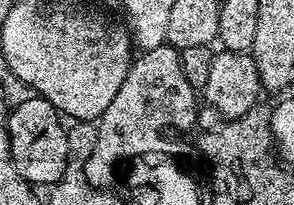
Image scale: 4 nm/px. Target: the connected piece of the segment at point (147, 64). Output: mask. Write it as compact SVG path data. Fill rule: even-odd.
M162 44L157 46L156 49L150 49L148 51L143 52L131 62L131 66L129 69L128 77L124 79L124 83L120 85L120 89L117 90L116 97L112 101L112 105L108 105L108 109L104 109L104 113L102 114L101 119L97 120L96 126L98 128L98 136L96 137L96 147L92 149L92 153L89 157L87 157L85 161L86 168L86 176L88 177L90 184L92 186L99 189L107 189L106 187L110 187L114 182L118 179L118 166L121 163L129 164L131 161L136 159L141 159L144 153L160 153L164 157L178 157L181 156L181 151L185 149L186 143L182 140L182 135L186 135L190 130L193 129L194 126L198 123L198 103L200 107L200 99L196 96L195 88L192 88L188 85L187 78L184 77L182 64L181 64L181 54L178 49L175 47L171 47L170 44Z

